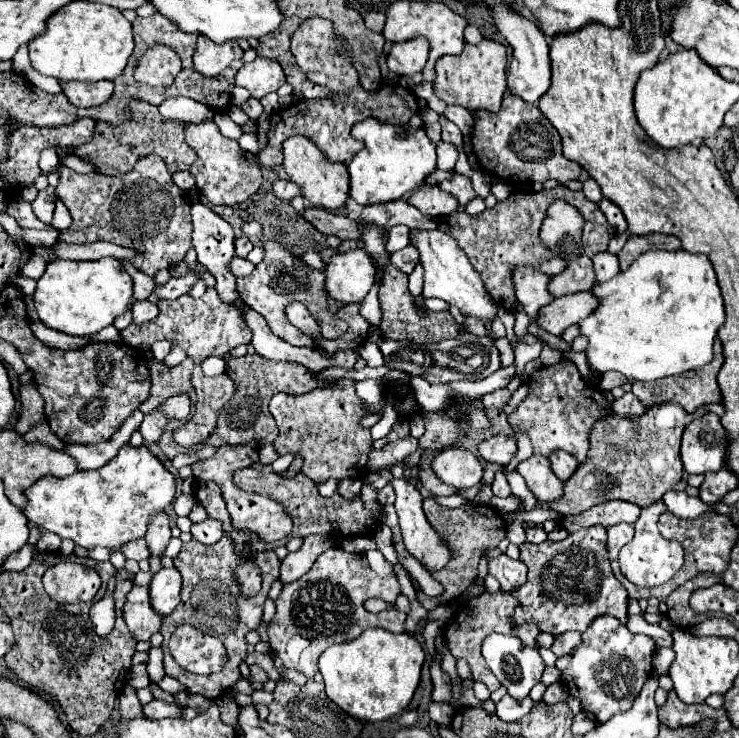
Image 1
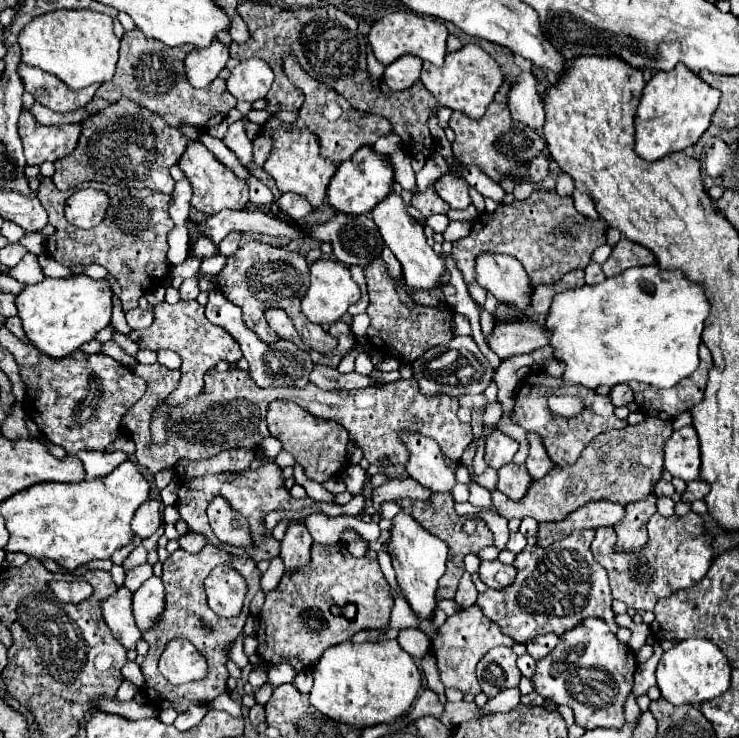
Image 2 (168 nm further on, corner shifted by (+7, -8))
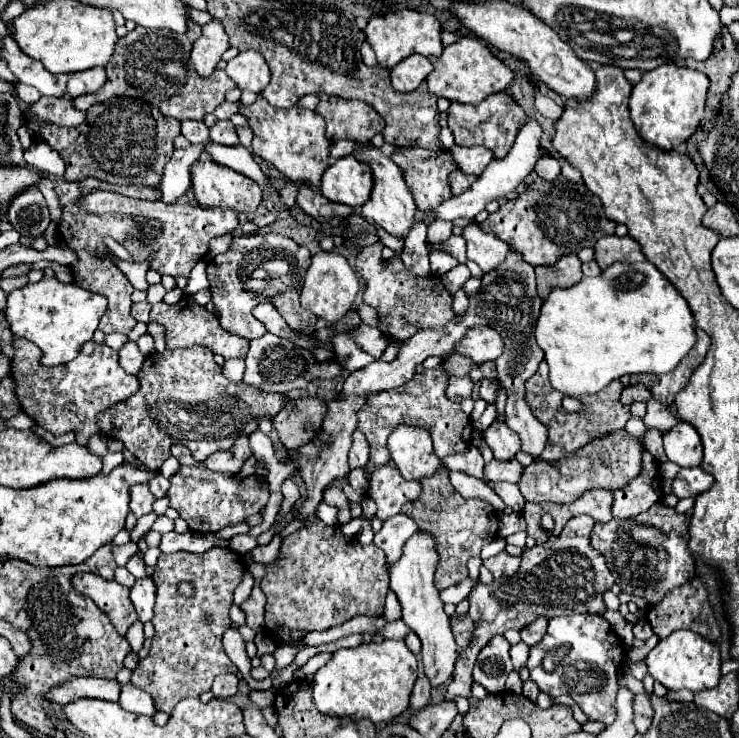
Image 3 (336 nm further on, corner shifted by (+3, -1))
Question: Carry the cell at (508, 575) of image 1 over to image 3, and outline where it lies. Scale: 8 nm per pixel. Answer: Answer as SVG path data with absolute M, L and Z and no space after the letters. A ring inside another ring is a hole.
M501 551L499 555L485 559L483 565L491 571L491 575L493 575L495 579L499 579L499 577L509 577L509 575L513 575L513 573L517 571L517 567L519 567L519 561L521 561L519 557L513 557L513 555L509 555L509 553Z

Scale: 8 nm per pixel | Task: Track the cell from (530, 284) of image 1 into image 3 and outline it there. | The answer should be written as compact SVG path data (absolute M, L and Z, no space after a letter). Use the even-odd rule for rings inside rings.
M471 225L463 229L463 237L467 239L467 257L475 261L483 273L491 273L497 269L509 255L509 245L495 235L487 235L479 229L479 225Z

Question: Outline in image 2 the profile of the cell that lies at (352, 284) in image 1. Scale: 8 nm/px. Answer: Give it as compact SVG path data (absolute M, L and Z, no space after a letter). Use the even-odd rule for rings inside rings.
M317 260L311 264L311 284L305 296L301 298L301 310L313 324L333 324L337 322L347 308L357 302L361 296L359 286L353 282L349 268L333 260Z

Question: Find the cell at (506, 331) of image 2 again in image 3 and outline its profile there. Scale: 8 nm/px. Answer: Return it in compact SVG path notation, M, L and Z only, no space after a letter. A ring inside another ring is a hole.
M479 325L467 331L467 335L455 345L455 351L477 359L477 363L495 361L503 353L503 337L491 327Z

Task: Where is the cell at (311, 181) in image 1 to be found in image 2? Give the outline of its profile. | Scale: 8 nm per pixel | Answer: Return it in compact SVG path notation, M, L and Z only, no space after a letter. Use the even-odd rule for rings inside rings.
M271 116L261 128L273 138L273 150L271 150L269 158L263 164L263 170L271 178L275 178L277 188L281 192L301 194L309 200L309 204L313 208L321 208L321 204L327 196L327 184L329 184L331 176L335 174L337 166L333 162L329 162L327 158L321 158L317 134L313 134L311 130L297 128L293 124L281 122L277 116Z

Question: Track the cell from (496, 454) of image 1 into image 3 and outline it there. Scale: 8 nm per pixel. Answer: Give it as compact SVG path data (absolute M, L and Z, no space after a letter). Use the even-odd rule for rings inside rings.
M491 423L485 433L483 433L483 439L487 441L487 445L491 447L495 459L499 461L507 461L507 459L513 459L517 455L517 451L521 449L521 439L515 431L511 431L505 423Z

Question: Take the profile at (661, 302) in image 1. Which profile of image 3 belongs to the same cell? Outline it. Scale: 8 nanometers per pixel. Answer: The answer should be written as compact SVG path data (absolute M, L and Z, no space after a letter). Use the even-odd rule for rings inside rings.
M643 261L613 263L599 277L585 277L569 289L553 289L541 307L541 315L535 327L535 339L545 351L551 385L569 397L583 397L601 391L613 379L619 379L623 375L663 375L673 371L681 363L681 359L695 347L697 333L689 303L653 263Z

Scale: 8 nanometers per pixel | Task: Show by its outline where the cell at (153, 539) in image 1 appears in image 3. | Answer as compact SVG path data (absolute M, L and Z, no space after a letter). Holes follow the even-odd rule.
M137 485L133 487L133 495L131 495L131 513L135 517L143 517L147 513L153 511L153 503L155 503L155 495L149 491L147 485Z

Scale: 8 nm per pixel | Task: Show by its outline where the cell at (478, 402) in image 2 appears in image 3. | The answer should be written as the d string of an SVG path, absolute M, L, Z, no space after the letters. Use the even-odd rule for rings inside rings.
M449 377L449 387L447 387L449 399L461 403L461 399L469 399L473 395L473 389L475 389L475 383L469 377L465 377L465 379Z

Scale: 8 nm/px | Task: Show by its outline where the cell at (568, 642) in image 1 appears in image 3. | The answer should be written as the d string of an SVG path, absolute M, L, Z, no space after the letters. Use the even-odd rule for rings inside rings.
M537 619L533 621L531 625L527 625L525 629L521 629L521 639L527 643L527 645L533 645L533 643L539 643L547 631L547 625L549 621L547 619Z

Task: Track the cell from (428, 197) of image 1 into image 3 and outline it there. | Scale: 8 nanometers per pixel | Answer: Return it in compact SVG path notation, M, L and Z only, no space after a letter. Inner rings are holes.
M401 147L395 155L393 161L405 171L405 179L409 185L409 191L413 193L413 199L417 203L417 207L421 211L433 211L437 209L443 201L447 201L451 197L449 191L449 173L453 169L457 169L457 165L453 163L449 151L429 151L429 149L421 149L421 147Z

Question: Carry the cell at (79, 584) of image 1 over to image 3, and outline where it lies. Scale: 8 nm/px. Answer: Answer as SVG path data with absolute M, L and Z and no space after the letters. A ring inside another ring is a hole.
M77 573L71 583L81 595L87 595L97 603L119 635L125 635L137 621L137 613L129 599L129 587L123 587L117 581L107 581L95 573Z

